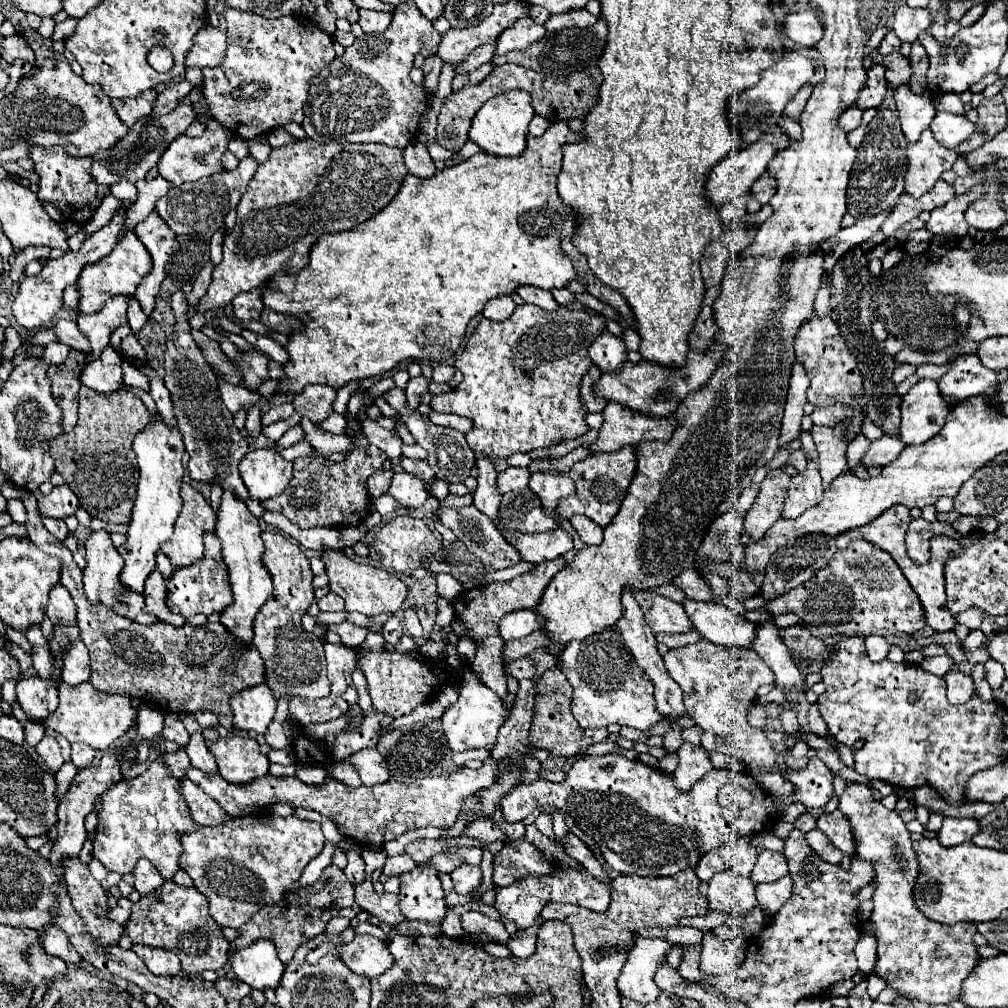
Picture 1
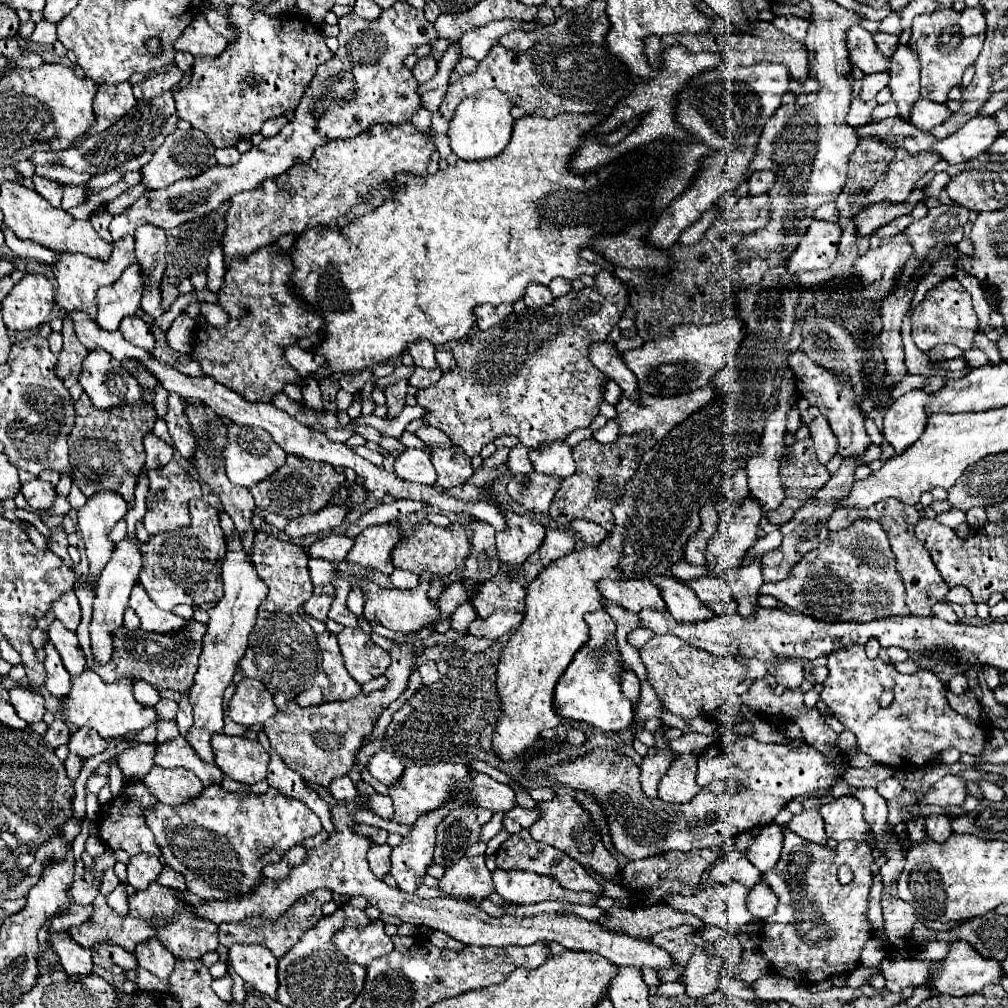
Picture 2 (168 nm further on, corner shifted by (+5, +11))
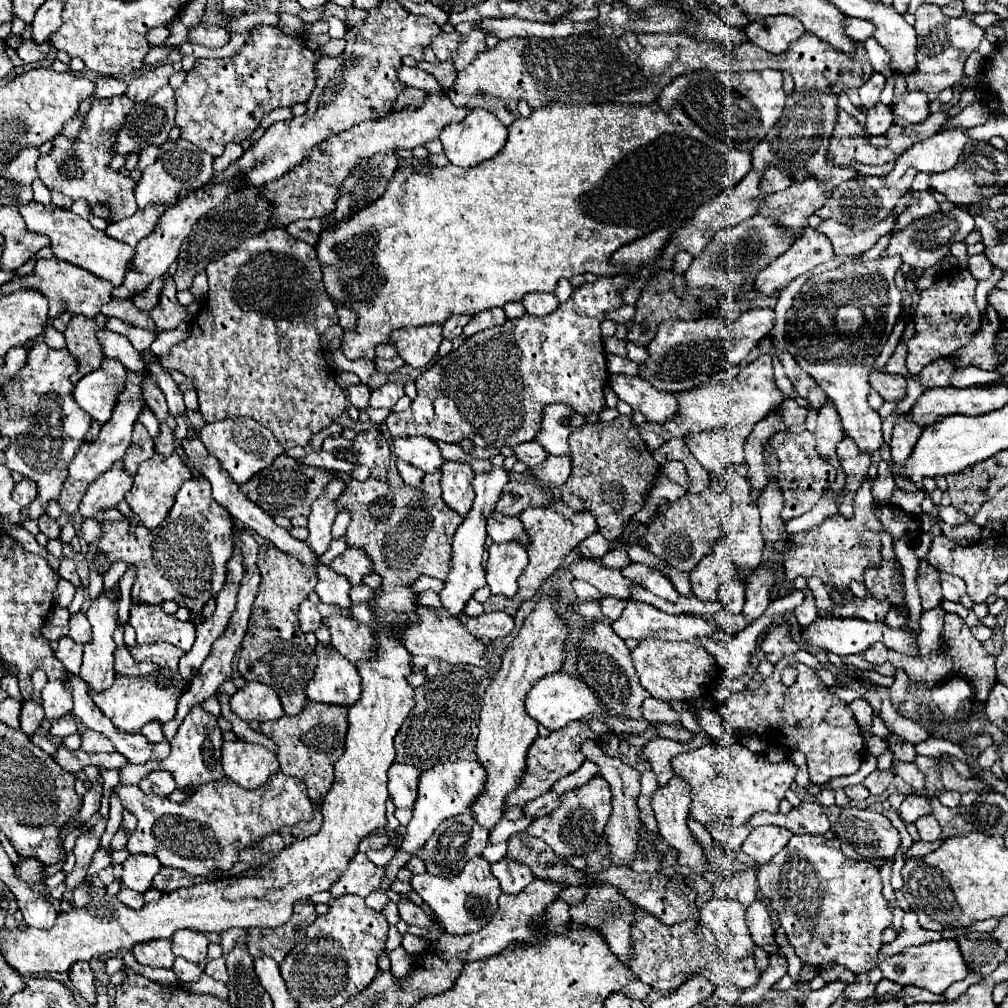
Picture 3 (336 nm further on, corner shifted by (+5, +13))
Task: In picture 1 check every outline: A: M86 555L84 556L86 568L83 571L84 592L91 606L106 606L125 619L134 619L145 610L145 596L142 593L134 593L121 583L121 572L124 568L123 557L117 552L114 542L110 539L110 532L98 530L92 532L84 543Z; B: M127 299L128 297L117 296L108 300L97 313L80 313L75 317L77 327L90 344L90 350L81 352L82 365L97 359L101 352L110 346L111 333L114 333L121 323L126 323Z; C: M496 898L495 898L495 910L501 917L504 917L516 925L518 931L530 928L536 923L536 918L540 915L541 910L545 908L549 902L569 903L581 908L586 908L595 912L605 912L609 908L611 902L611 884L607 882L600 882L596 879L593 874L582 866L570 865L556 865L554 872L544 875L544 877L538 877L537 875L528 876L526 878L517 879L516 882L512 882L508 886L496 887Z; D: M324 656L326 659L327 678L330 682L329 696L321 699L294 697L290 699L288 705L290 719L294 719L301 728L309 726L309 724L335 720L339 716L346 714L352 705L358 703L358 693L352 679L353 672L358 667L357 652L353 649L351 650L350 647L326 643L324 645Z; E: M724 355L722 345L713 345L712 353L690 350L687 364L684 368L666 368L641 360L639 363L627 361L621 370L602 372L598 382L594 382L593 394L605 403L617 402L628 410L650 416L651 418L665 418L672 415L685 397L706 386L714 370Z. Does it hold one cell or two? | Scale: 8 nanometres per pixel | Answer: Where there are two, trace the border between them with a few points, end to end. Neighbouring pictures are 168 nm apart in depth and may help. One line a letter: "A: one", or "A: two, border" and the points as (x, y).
A: one
B: one
C: one
D: one
E: one

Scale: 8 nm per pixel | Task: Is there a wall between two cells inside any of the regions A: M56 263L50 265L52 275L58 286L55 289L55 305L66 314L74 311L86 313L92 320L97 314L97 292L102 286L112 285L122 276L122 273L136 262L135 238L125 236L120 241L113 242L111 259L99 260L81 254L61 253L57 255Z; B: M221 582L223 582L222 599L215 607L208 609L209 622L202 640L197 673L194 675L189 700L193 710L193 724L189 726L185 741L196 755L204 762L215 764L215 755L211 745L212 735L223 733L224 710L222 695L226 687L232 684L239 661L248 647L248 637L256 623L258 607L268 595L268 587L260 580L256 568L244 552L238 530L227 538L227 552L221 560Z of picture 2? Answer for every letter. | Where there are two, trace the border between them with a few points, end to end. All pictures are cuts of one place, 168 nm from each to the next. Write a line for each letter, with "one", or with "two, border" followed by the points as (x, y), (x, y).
A: one
B: one

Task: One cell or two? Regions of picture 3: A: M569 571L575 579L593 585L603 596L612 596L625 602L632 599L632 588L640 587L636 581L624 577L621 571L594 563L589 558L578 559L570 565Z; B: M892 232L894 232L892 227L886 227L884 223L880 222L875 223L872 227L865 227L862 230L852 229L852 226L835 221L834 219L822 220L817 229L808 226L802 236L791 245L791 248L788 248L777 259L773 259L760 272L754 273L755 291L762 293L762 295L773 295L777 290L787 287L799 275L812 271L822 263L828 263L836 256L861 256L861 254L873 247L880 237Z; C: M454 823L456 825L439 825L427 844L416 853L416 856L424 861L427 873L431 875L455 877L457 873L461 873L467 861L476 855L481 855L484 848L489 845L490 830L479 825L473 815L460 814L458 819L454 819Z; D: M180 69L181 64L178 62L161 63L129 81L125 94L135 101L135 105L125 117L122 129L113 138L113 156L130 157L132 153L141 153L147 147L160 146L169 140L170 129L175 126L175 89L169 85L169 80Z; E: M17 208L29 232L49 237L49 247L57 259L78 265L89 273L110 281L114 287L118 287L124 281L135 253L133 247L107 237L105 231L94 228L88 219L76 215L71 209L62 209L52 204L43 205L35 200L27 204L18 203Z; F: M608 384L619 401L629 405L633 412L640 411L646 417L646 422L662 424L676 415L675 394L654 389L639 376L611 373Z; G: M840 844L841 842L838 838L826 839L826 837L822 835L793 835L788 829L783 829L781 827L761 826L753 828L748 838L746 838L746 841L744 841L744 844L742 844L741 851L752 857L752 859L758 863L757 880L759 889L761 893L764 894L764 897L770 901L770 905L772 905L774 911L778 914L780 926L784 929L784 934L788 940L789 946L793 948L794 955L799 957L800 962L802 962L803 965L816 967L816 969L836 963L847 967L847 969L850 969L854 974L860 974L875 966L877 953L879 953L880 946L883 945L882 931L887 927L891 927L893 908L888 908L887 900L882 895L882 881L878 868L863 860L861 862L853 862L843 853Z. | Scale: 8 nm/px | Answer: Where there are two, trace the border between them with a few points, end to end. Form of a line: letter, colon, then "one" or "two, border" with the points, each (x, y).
A: one
B: two, border (816, 230), (819, 230), (827, 238), (837, 255)
C: one
D: two, border (168, 85), (165, 84), (144, 100), (135, 103)
E: one
F: one
G: two, border (793, 835), (774, 856), (759, 866)

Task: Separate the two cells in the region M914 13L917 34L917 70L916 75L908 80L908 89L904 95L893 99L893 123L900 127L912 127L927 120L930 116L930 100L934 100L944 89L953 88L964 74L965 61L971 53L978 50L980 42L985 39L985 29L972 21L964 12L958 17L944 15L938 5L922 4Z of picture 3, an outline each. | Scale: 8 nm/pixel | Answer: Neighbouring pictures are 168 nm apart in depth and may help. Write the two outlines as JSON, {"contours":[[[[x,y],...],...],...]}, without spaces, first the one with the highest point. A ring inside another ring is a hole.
{"contours":[[[[922,4],[914,13],[917,34],[917,70],[916,75],[908,80],[908,89],[927,93],[934,100],[944,89],[953,88],[964,74],[965,61],[971,53],[978,50],[980,42],[985,39],[985,29],[972,21],[969,14],[964,12],[958,17],[944,15],[938,5]]],[[[907,89],[904,95],[893,99],[893,123],[900,127],[912,127],[930,116],[930,102],[927,93]]]]}

